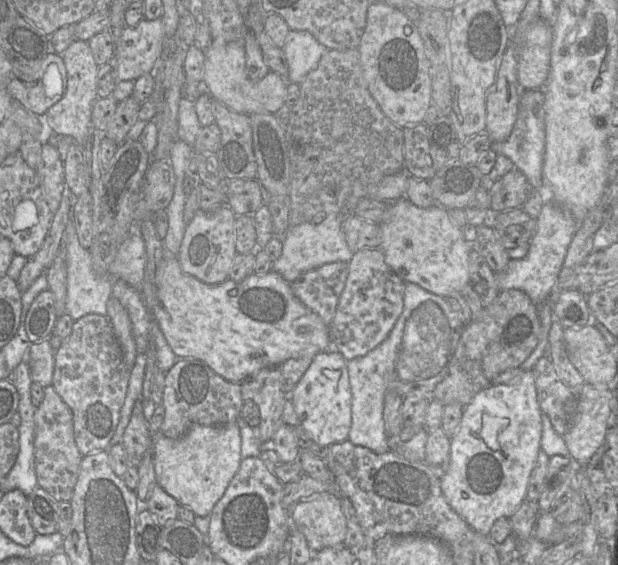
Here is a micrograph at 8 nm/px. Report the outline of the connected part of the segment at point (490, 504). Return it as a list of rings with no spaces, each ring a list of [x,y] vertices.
[[[532,370],[524,371],[516,383],[489,385],[464,407],[460,425],[451,437],[450,461],[440,484],[447,503],[474,531],[489,536],[494,522],[510,518],[525,500],[531,472],[541,450],[541,414]]]

